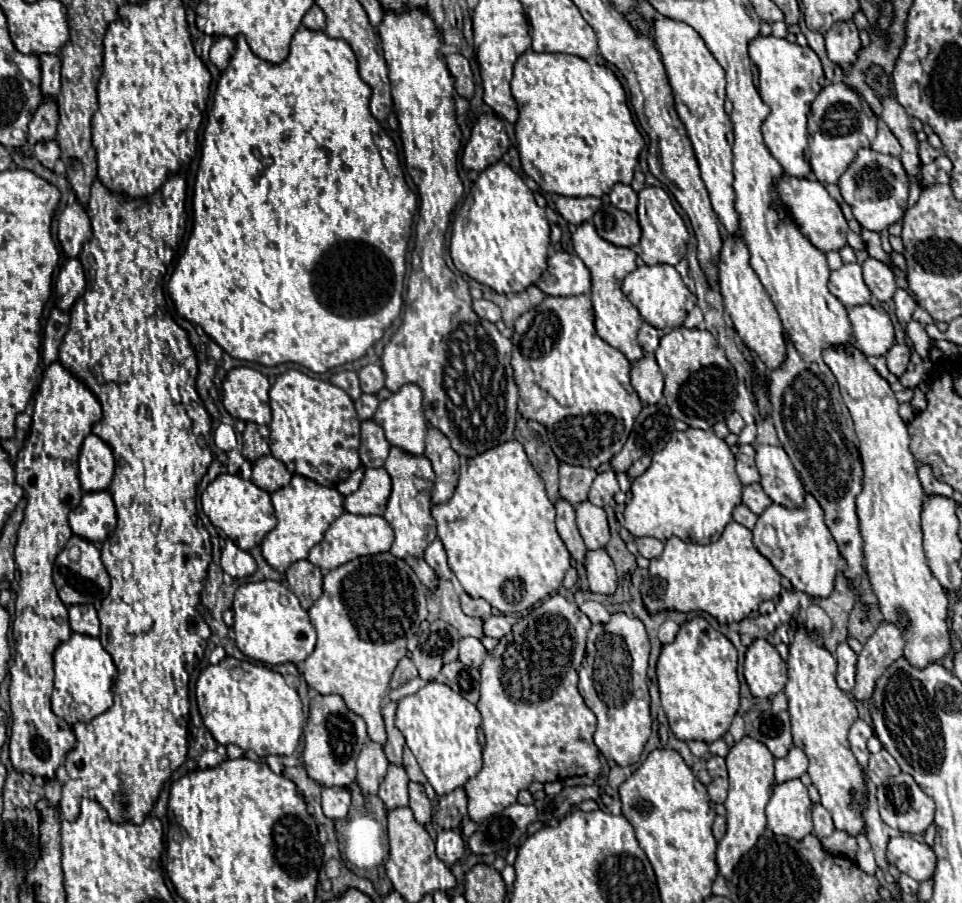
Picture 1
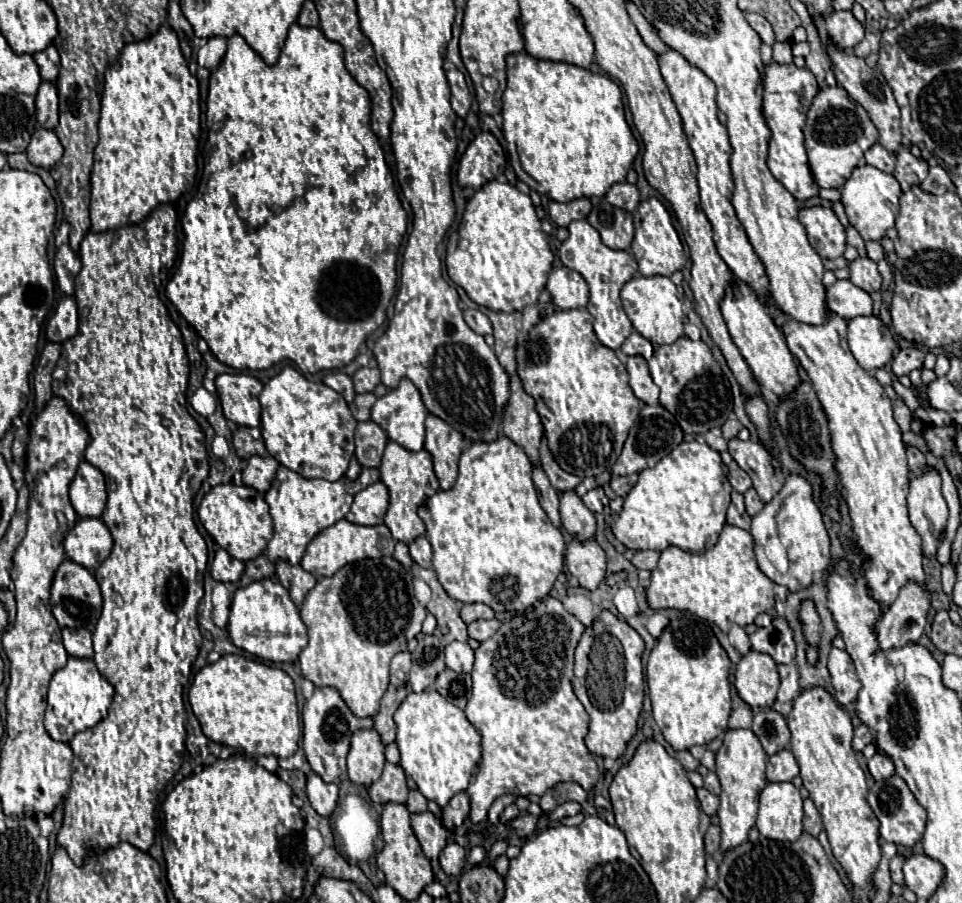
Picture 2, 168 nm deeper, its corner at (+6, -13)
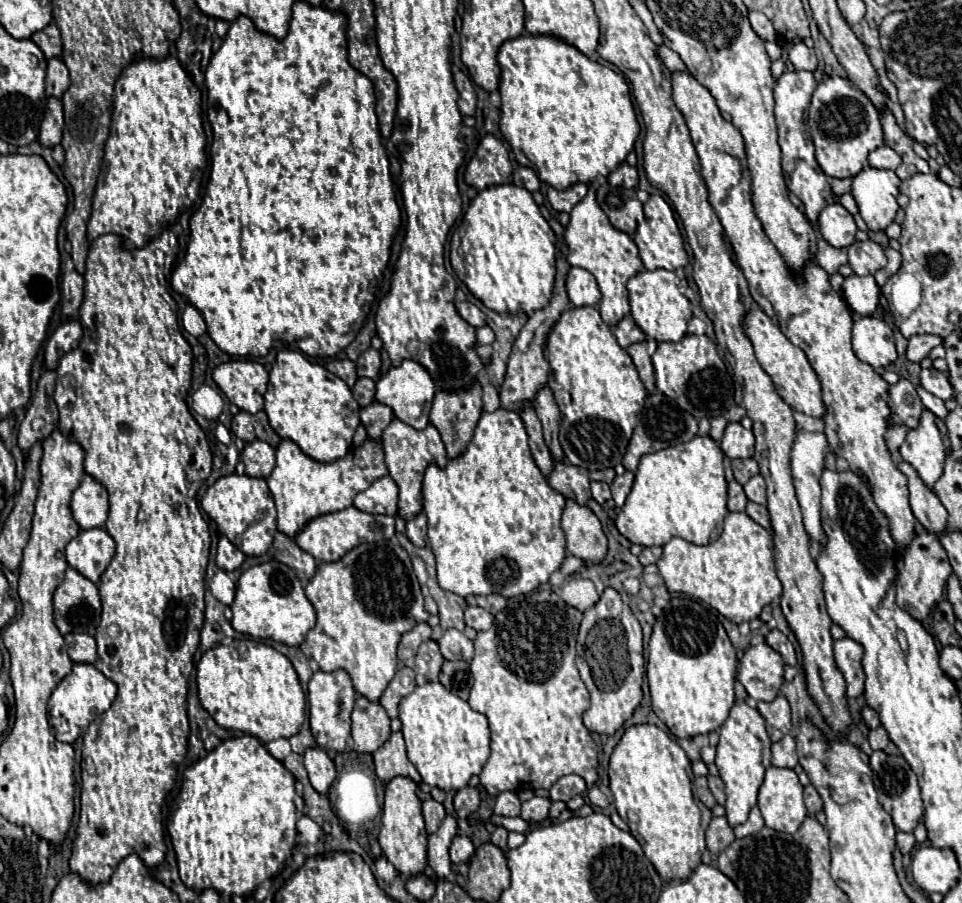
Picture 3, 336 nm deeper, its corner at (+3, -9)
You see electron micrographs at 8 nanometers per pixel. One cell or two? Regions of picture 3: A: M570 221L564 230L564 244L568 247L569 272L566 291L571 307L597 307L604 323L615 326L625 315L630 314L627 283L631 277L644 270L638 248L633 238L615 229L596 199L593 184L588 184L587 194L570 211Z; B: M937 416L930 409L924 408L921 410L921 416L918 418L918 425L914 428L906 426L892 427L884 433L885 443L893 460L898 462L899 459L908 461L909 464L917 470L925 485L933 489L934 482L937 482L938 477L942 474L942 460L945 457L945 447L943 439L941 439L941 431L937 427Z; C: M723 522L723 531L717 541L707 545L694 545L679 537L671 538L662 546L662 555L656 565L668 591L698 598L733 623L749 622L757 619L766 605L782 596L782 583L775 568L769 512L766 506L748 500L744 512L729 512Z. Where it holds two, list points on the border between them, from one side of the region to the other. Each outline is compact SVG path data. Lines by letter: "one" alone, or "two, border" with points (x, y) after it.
A: two, border (570, 266), (584, 268), (594, 277), (601, 295), (597, 306)
B: two, border (908, 428), (898, 447), (900, 458)
C: two, border (743, 512), (746, 512), (769, 531)

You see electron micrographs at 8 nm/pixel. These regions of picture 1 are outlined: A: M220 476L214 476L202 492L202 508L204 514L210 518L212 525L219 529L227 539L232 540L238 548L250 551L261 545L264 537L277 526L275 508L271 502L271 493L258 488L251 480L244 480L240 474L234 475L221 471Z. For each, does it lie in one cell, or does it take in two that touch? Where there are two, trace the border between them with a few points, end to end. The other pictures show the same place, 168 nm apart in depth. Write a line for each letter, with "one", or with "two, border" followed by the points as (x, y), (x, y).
A: one

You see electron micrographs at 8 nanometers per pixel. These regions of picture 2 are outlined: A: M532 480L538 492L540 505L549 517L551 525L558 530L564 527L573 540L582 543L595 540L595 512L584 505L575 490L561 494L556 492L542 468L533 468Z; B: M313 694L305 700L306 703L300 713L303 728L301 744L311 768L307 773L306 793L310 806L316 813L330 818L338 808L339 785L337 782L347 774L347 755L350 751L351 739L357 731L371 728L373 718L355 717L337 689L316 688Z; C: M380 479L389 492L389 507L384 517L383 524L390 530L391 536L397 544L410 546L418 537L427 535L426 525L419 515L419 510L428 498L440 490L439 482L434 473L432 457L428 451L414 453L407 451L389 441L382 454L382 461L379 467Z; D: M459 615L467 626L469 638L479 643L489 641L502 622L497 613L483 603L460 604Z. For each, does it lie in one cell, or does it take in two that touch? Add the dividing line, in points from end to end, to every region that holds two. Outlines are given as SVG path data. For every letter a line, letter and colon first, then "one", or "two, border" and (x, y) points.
A: two, border (559, 494), (558, 510), (563, 526)
B: two, border (310, 770), (325, 782), (336, 782)
C: one
D: two, border (497, 616), (474, 620), (466, 625)

